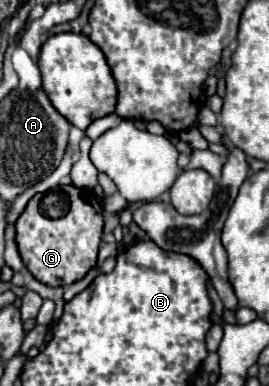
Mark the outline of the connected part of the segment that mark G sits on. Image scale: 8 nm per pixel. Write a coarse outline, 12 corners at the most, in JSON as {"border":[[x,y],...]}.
{"border":[[62,186],[16,220],[28,272],[82,280],[98,258],[100,198]]}

